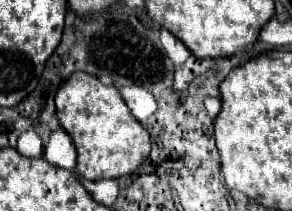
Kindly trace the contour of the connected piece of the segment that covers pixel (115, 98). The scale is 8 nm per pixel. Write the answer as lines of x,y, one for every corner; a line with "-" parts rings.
74,72
60,84
56,92
56,116
76,146
76,172
88,180
128,176
150,154
150,134
130,114
118,88
102,84
92,74

